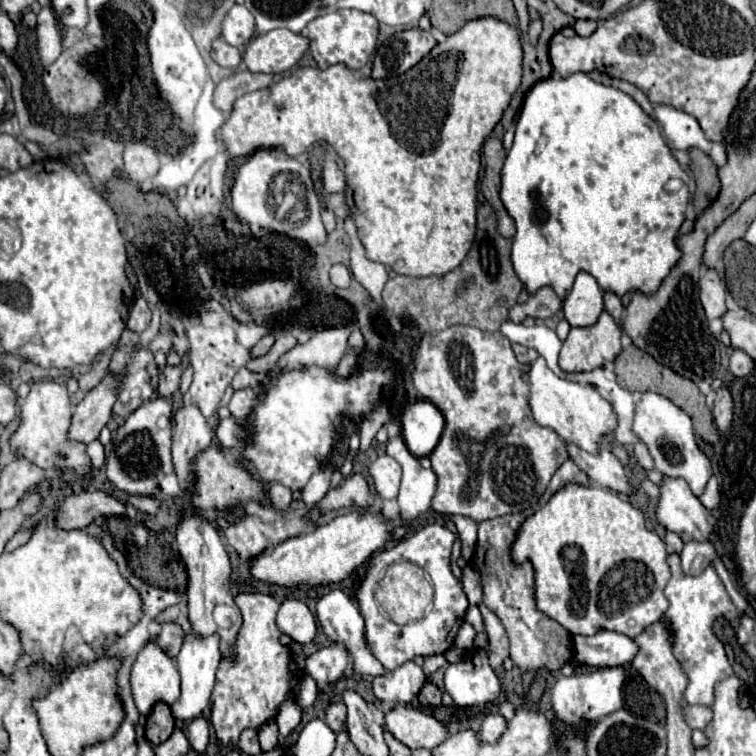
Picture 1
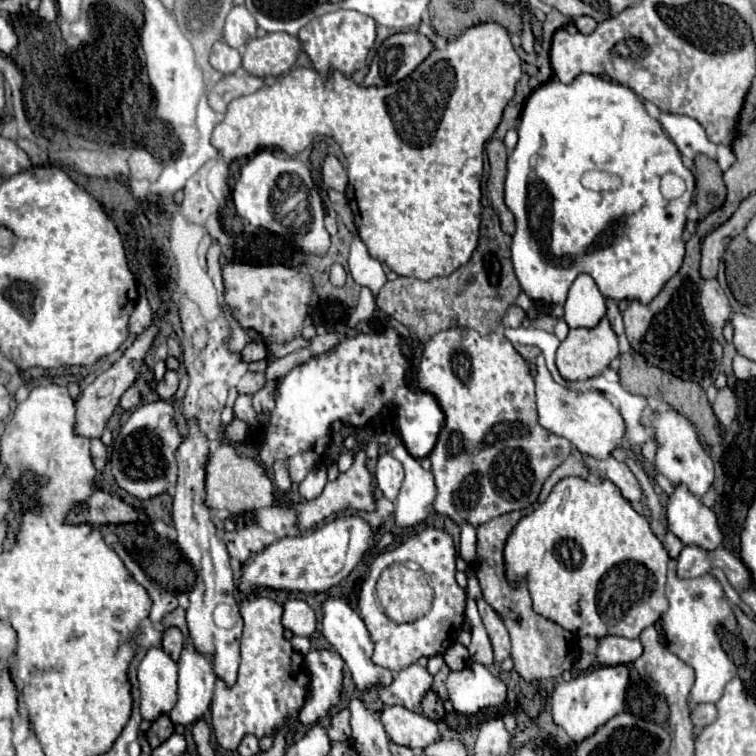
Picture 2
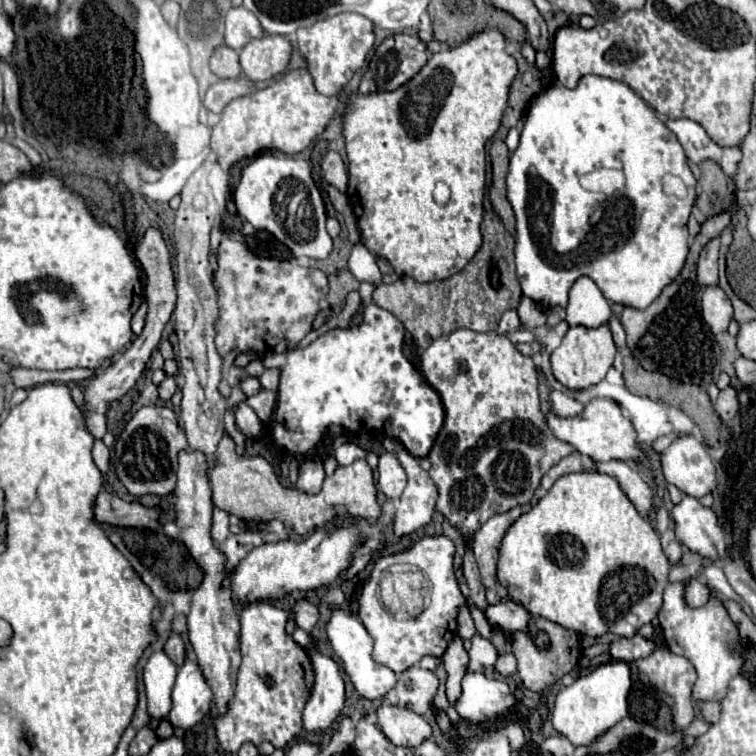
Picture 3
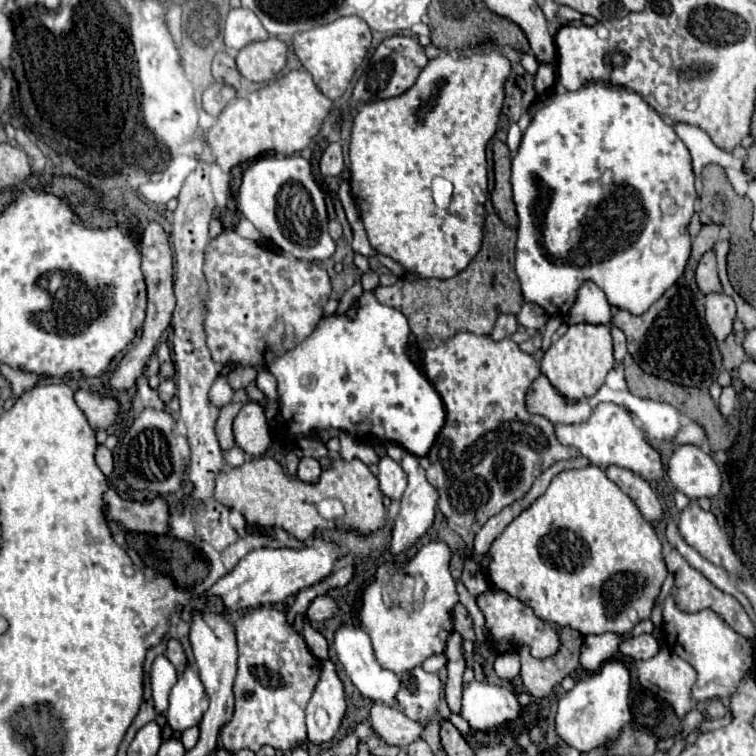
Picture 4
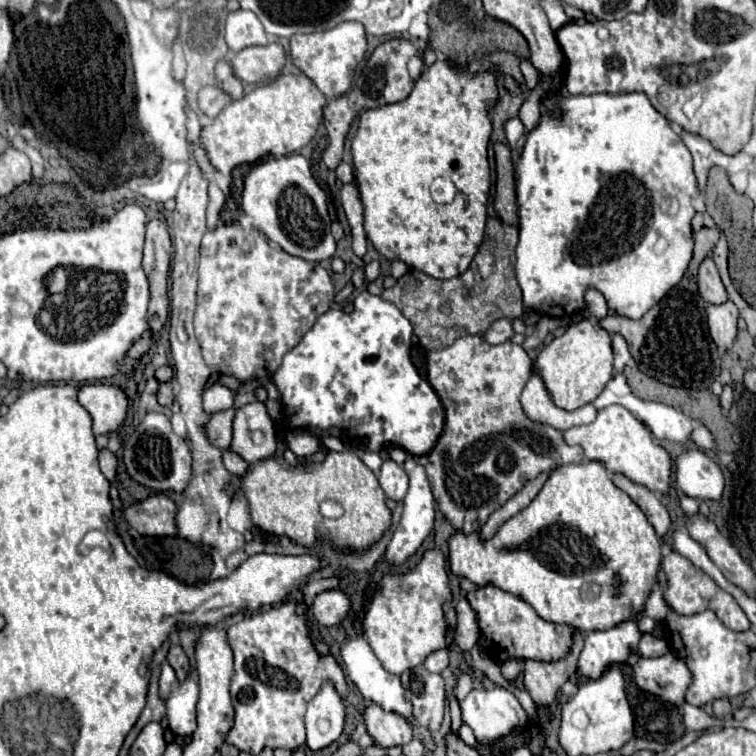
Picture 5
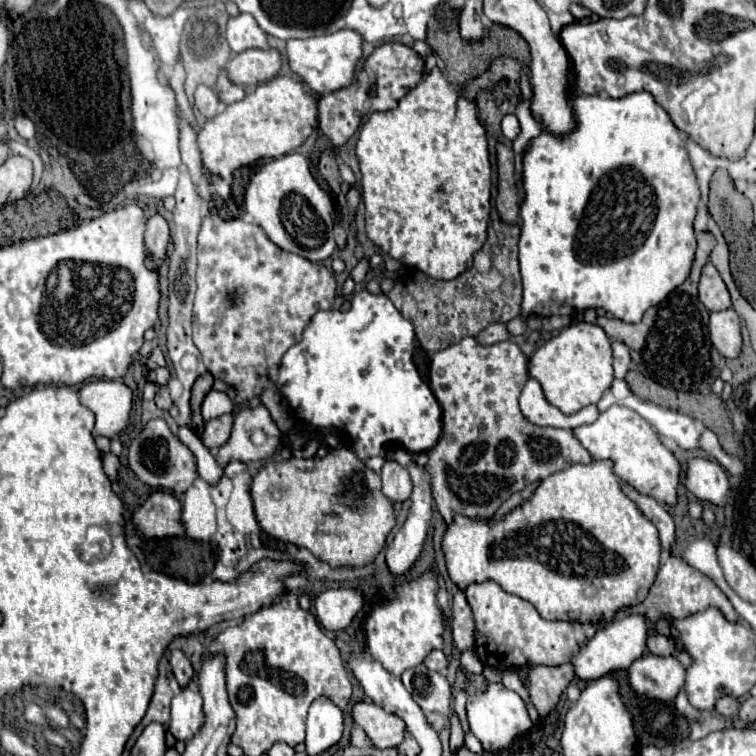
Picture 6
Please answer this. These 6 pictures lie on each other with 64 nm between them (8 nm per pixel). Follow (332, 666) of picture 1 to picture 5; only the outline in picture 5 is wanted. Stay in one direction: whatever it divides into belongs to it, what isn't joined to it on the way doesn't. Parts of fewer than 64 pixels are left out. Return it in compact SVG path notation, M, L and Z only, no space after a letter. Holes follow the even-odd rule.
M324 684L322 690L310 700L306 710L306 746L320 750L336 742L344 728L344 704L332 684Z

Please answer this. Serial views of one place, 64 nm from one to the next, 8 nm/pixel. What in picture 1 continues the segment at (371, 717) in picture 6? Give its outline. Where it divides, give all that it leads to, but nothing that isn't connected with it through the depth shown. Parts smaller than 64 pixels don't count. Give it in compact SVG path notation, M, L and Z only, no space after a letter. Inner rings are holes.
M396 706L390 712L386 712L384 726L396 740L406 744L410 750L432 750L434 746L446 740L446 726L442 726L440 720L436 720L430 714L424 714L422 710L406 706Z

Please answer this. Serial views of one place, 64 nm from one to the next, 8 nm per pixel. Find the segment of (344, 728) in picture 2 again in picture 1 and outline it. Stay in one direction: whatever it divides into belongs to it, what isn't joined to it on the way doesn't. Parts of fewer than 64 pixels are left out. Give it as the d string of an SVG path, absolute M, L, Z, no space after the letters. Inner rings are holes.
M332 704L326 710L326 724L332 728L332 732L340 732L342 728L346 728L346 708L344 704Z

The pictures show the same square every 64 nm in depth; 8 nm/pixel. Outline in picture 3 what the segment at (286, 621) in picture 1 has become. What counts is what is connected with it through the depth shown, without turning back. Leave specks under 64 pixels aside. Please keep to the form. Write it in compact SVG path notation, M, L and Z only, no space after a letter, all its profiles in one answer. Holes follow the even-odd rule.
M300 600L294 604L294 612L296 612L296 626L304 628L306 632L310 632L314 628L314 624L320 618L318 606L312 604L310 600Z

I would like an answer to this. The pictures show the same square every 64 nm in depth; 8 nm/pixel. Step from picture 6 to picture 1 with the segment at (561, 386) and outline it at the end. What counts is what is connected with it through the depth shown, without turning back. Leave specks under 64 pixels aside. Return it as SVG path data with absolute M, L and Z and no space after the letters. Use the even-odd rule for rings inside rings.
M602 312L594 326L570 330L558 364L564 372L592 372L604 366L604 362L612 362L618 352L620 328L608 312Z

